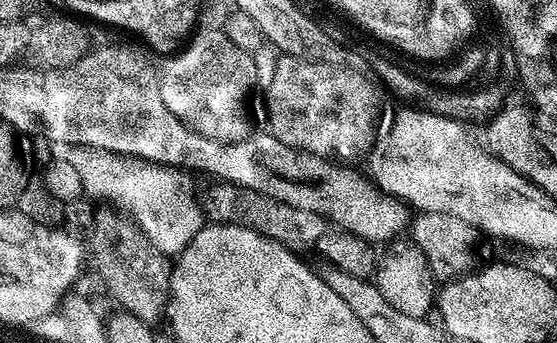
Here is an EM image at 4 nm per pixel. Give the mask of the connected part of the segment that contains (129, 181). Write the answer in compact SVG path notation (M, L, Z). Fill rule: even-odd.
M79 148L77 154L79 160L74 161L74 166L77 178L81 178L84 197L104 200L107 203L104 205L126 214L147 243L168 258L178 257L185 246L193 242L201 221L194 206L183 197L183 184L176 169L100 148Z

